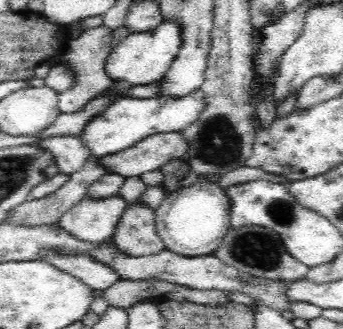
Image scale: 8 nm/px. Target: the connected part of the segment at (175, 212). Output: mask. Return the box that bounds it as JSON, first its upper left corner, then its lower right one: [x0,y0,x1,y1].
[156,181,230,256]

